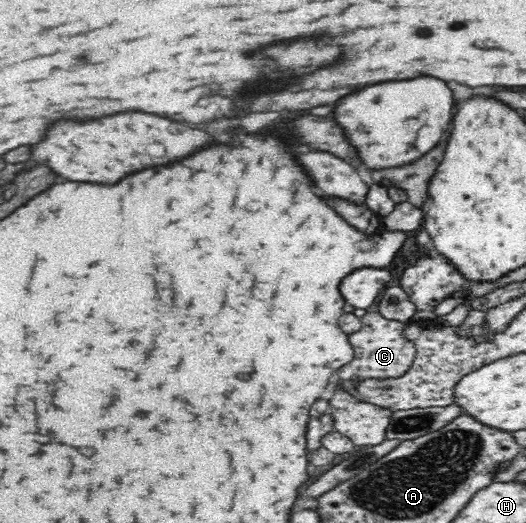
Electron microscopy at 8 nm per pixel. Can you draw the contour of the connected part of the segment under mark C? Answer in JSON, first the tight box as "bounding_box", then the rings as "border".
{"bounding_box":[338,312,414,381],"border":[[[366,312],[360,317],[360,321],[362,329],[349,335],[353,349],[352,361],[342,369],[338,369],[338,377],[362,381],[366,377],[384,379],[384,377],[400,377],[402,373],[406,373],[406,369],[410,369],[414,361],[414,343],[402,337],[404,322],[386,319],[378,312]]]}

